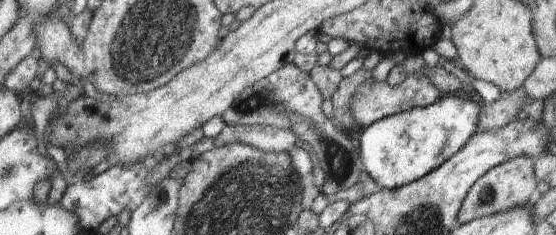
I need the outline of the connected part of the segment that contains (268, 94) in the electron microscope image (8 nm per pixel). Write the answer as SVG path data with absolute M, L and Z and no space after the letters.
M292 63L283 65L278 71L241 91L222 118L226 125L231 126L260 124L291 129L297 135L299 145L317 155L324 174L322 193L327 199L331 199L331 195L357 185L365 169L356 139L341 129L336 121L327 119L321 110L323 102L324 99L310 73L301 71Z

